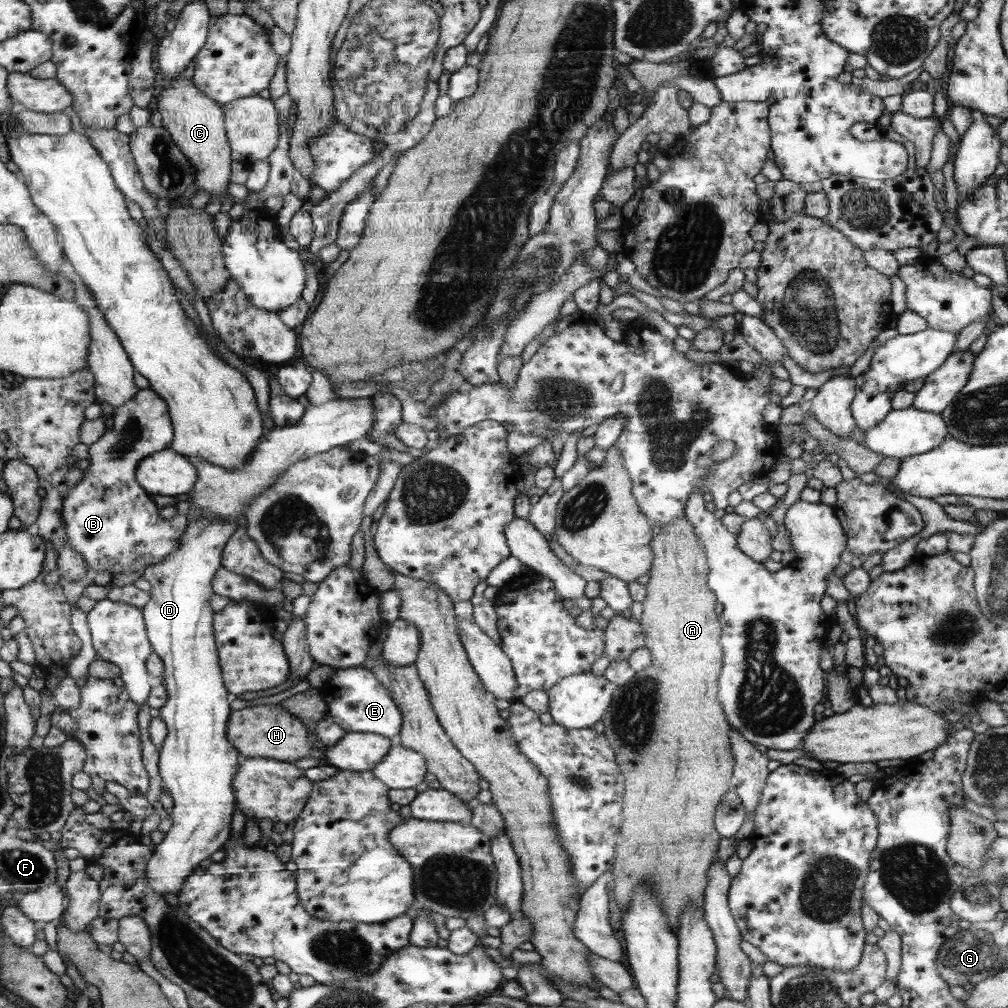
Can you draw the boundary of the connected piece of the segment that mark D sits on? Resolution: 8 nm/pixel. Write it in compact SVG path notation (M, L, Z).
M354 398L330 400L322 405L309 404L305 406L305 414L300 421L290 426L276 426L262 436L254 454L248 464L241 469L228 470L208 462L208 459L190 457L190 461L197 467L197 482L190 491L188 508L196 507L202 511L202 516L196 517L194 522L187 522L185 538L182 546L170 553L165 561L157 565L148 566L143 571L142 578L152 585L150 600L142 608L145 626L148 628L149 640L153 644L153 652L163 662L162 674L168 698L159 717L166 723L167 737L159 746L158 770L163 785L173 798L173 810L165 827L165 837L161 843L153 845L153 856L150 857L145 873L149 879L149 886L153 887L163 897L169 892L180 893L192 871L202 860L212 856L216 850L224 849L225 843L231 836L231 820L236 808L236 781L240 770L240 752L228 737L229 717L232 716L230 703L233 696L228 692L223 681L219 654L214 640L213 616L210 599L214 596L213 581L217 571L224 566L224 550L229 539L237 533L236 518L244 516L245 508L250 500L258 497L263 490L270 488L277 478L296 464L299 460L313 454L325 453L327 450L348 445L354 440L368 436L373 428L374 412L372 400L374 398Z

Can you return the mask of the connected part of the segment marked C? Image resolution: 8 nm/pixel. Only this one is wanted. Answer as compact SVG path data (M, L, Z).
M180 77L170 82L158 96L157 110L162 115L162 124L171 134L172 140L188 158L195 169L195 182L210 198L218 197L222 202L231 198L234 203L241 200L227 193L227 184L231 182L231 166L233 162L232 147L229 145L228 131L225 129L224 106L209 98L193 80Z

